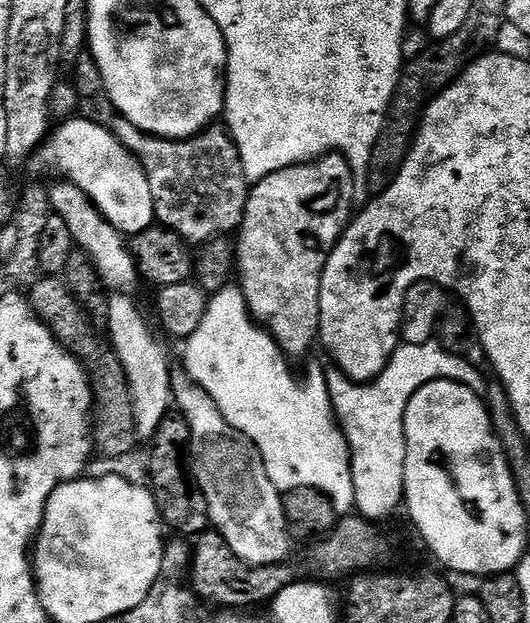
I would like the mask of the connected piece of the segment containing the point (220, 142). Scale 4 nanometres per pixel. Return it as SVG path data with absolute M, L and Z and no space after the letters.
M123 118L111 121L110 127L148 172L156 219L163 227L172 229L189 242L207 242L239 229L250 181L242 170L240 152L227 127L209 126L190 140L149 136Z

